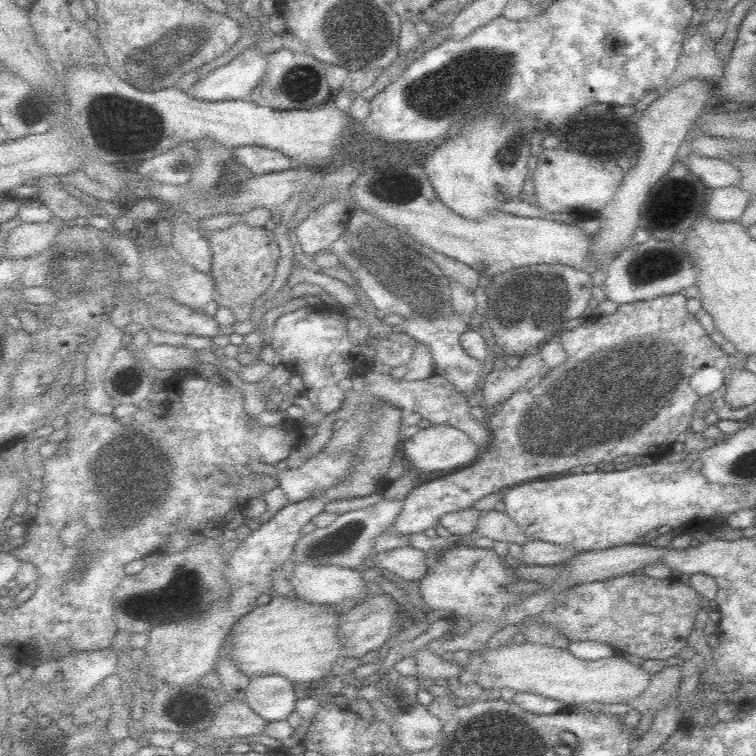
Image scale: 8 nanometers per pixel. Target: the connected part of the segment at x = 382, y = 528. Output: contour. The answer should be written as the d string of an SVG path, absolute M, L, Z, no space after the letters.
M382 499L374 506L360 510L351 510L340 514L330 526L317 528L297 540L291 556L294 564L313 564L320 566L342 566L358 568L365 564L368 555L374 552L374 543L383 532L390 531L391 526L402 510L403 500Z

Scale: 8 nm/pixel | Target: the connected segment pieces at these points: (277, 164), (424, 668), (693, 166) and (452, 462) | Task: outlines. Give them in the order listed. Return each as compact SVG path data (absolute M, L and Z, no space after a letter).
M261 146L236 147L234 156L253 176L291 168L291 160L288 156Z
M428 648L416 652L415 662L417 664L417 676L424 679L434 678L449 680L459 677L463 667L454 662L454 658L445 660L444 656L436 655Z
M691 152L688 156L688 170L692 175L702 180L709 191L726 186L737 185L740 182L740 170L723 158L701 157Z
M432 424L428 428L420 429L412 438L406 439L400 457L407 469L422 474L422 472L446 472L460 466L468 466L480 451L480 446L464 431L445 424Z

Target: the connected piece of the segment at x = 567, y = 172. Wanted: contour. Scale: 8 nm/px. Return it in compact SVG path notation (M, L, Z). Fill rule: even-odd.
M545 148L533 161L530 179L534 182L536 206L546 214L565 218L576 210L584 213L605 208L618 191L624 176L625 171L612 160L604 162L580 152Z

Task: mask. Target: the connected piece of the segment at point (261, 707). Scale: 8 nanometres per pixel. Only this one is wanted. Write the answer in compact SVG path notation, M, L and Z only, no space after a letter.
M278 674L250 679L245 702L258 717L268 722L287 720L296 710L298 685Z

